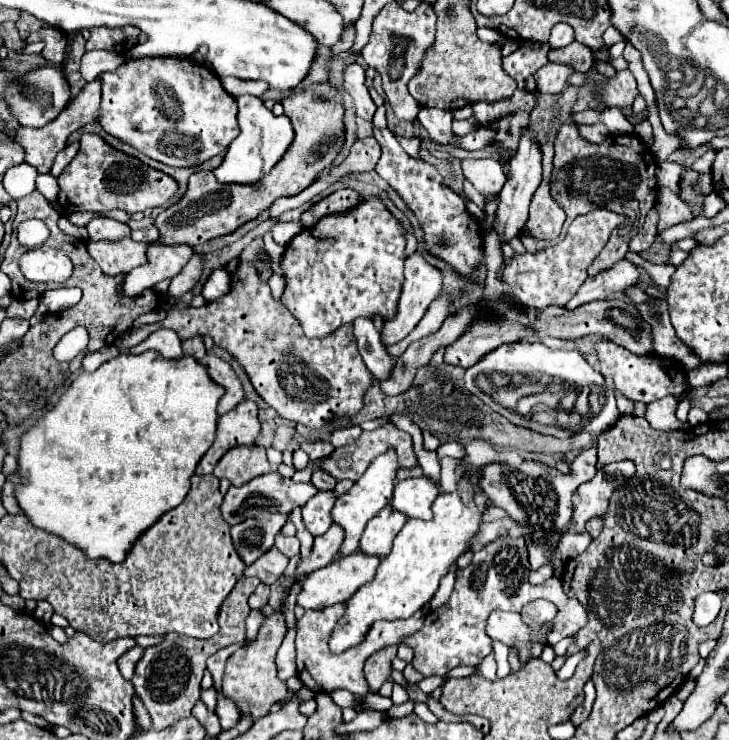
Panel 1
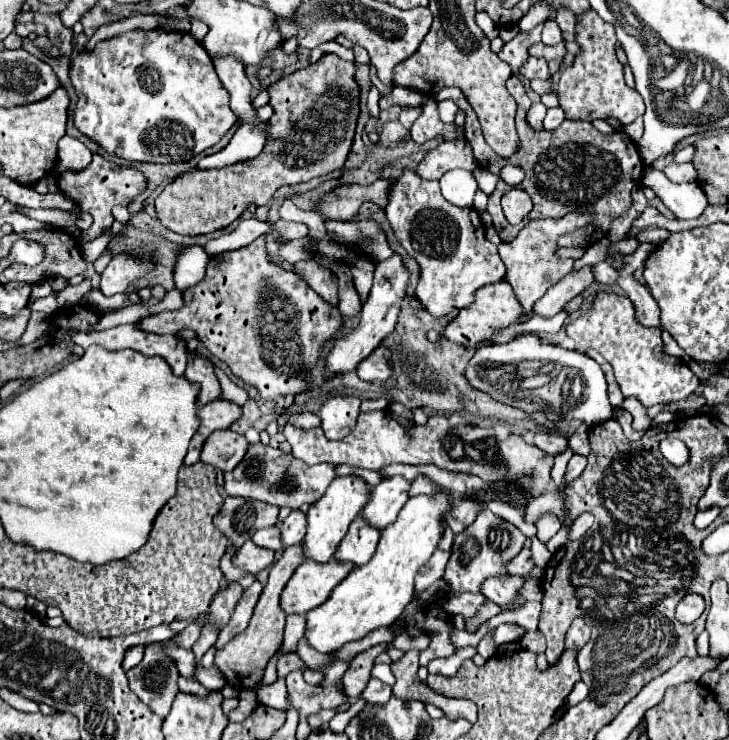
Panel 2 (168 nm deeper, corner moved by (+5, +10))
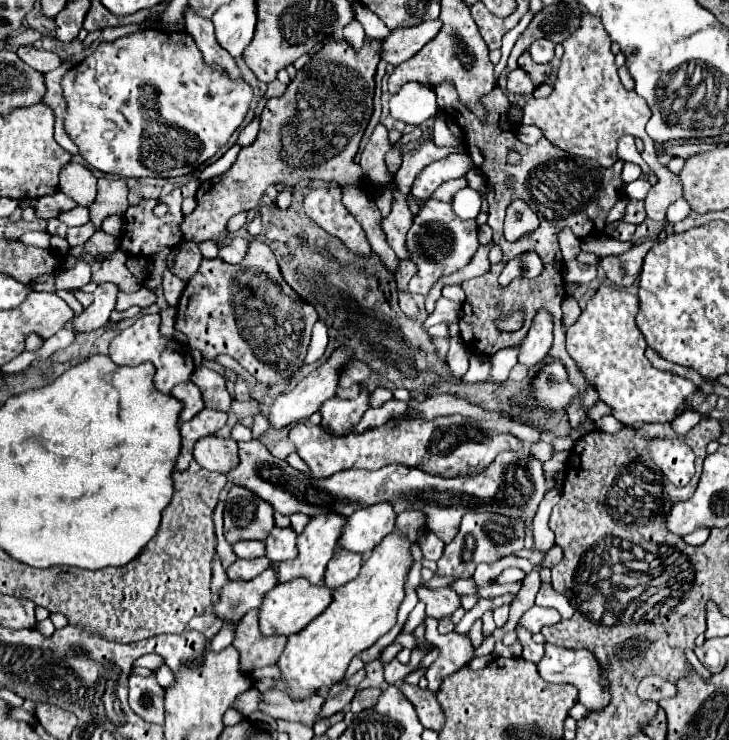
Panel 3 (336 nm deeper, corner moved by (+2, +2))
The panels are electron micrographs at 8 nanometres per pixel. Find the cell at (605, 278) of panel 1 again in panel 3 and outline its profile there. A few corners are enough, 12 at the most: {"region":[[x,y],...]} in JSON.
{"region":[[538,312],[518,354],[528,368],[552,346],[552,316]]}

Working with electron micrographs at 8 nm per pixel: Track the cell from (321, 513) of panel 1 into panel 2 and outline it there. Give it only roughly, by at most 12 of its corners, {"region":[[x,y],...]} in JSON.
{"region":[[301,510],[281,524],[285,546],[303,542],[307,514]]}

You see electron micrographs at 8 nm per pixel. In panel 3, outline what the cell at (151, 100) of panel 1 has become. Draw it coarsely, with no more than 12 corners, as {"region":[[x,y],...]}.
{"region":[[188,34],[100,42],[66,134],[120,178],[192,174],[250,84]]}

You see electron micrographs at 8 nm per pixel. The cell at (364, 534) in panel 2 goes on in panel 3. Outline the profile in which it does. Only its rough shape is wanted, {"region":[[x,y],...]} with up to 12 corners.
{"region":[[334,552],[324,584],[330,590],[354,580],[362,556]]}

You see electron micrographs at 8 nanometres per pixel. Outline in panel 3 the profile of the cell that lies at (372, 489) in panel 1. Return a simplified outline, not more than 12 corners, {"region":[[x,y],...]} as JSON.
{"region":[[314,516],[298,556],[278,564],[280,582],[322,584],[342,516]]}

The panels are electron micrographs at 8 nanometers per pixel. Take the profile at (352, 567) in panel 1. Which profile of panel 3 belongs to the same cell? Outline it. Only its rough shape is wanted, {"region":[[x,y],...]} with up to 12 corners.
{"region":[[308,580],[270,590],[258,606],[262,636],[292,636],[332,602]]}

